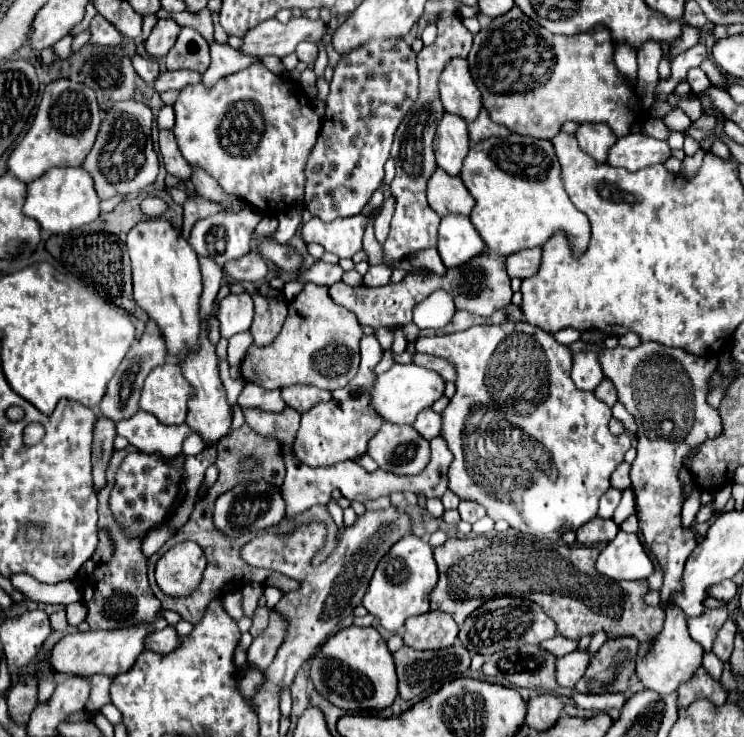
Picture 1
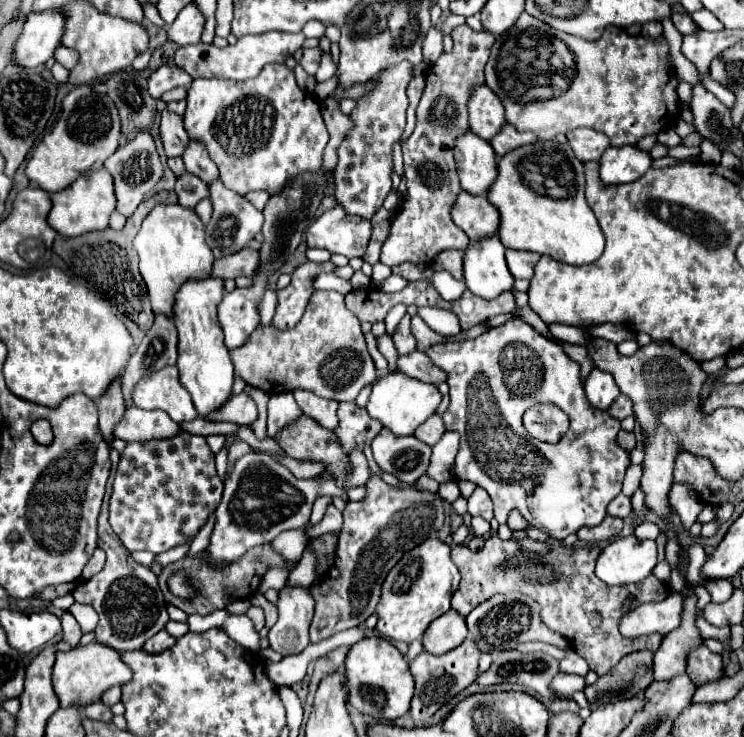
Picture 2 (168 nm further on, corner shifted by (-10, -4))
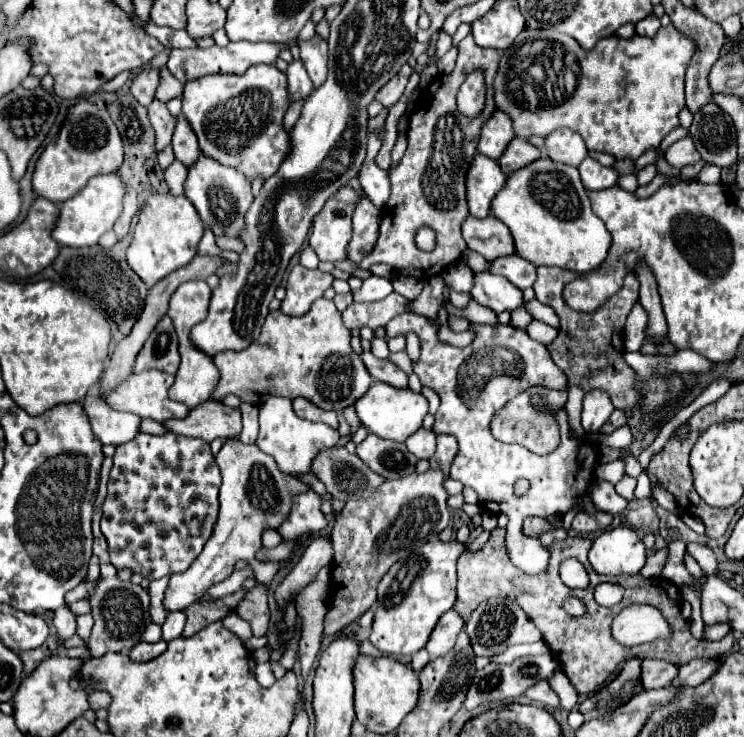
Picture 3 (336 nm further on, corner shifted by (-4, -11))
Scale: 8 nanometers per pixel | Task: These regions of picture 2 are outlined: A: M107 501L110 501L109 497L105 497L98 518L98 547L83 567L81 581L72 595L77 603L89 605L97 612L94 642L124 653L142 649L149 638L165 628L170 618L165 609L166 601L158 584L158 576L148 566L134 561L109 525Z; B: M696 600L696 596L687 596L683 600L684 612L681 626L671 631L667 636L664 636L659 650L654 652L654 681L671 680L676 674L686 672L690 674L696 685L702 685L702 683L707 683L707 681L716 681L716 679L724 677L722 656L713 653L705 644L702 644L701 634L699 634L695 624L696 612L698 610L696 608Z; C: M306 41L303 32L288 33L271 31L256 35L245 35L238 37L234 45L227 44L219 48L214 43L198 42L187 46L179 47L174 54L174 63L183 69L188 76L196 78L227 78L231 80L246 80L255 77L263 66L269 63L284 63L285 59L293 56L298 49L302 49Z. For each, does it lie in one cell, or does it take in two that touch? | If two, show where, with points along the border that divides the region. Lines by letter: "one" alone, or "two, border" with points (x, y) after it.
A: two, border (98, 547), (106, 555), (104, 565), (101, 570), (88, 579), (81, 581)
B: two, border (701, 644), (699, 643), (686, 656), (686, 671)
C: one

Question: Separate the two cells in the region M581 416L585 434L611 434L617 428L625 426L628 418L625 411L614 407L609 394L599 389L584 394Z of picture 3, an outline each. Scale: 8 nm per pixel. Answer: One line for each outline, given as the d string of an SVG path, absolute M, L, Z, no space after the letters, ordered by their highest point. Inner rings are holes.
M596 389L596 391L585 393L581 413L585 434L600 433L603 424L609 420L614 410L616 408L607 392Z
M614 410L609 420L606 420L605 424L603 424L600 433L611 434L617 428L625 426L627 424L627 418L625 411Z

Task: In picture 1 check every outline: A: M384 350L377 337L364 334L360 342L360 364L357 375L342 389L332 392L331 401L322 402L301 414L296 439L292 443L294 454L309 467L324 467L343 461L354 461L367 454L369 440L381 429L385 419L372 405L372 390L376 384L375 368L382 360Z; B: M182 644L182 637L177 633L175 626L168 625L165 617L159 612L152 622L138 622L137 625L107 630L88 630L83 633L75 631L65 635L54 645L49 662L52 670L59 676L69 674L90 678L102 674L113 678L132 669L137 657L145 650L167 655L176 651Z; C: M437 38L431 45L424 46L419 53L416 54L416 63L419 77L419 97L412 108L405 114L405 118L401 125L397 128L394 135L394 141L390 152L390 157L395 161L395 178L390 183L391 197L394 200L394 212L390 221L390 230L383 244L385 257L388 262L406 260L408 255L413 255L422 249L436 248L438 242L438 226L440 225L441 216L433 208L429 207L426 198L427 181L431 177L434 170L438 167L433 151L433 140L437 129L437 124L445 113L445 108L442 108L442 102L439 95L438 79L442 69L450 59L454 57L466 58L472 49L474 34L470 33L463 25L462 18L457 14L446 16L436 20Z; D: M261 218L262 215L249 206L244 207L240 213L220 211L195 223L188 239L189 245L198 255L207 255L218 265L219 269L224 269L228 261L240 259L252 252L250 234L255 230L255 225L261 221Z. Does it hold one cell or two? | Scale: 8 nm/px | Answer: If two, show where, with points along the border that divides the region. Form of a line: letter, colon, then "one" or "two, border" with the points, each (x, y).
A: one
B: two, border (168, 626), (153, 632), (147, 638), (145, 642), (146, 649)
C: one
D: one

